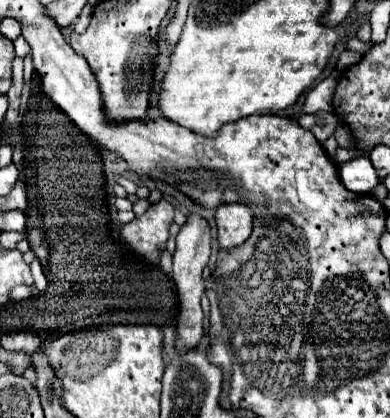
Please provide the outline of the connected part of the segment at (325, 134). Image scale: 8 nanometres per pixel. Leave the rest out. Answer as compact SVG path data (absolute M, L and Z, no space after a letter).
M318 111L318 113L304 113L304 115L298 119L298 123L300 123L304 129L312 131L314 137L316 137L320 143L324 143L324 141L334 133L334 129L336 129L336 125L338 125L340 121L338 121L338 117L336 117L334 113Z

